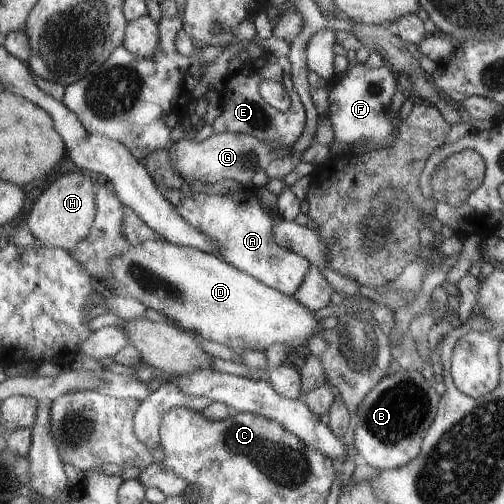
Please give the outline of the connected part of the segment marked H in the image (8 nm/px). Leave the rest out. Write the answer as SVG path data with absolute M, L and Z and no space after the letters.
M83 171L61 176L39 195L31 214L27 216L26 230L35 236L38 244L73 252L94 227L99 185L97 177Z

